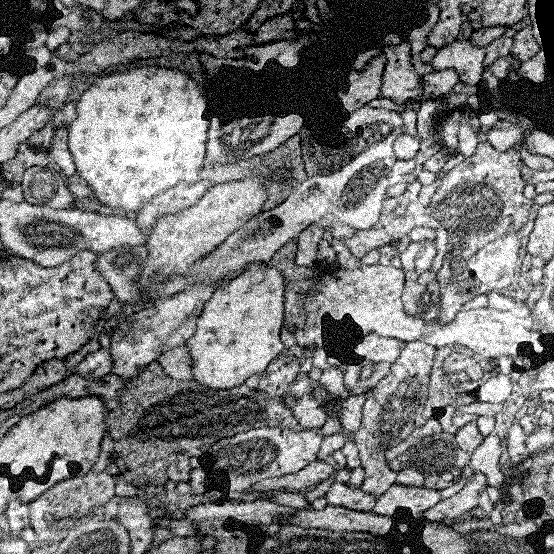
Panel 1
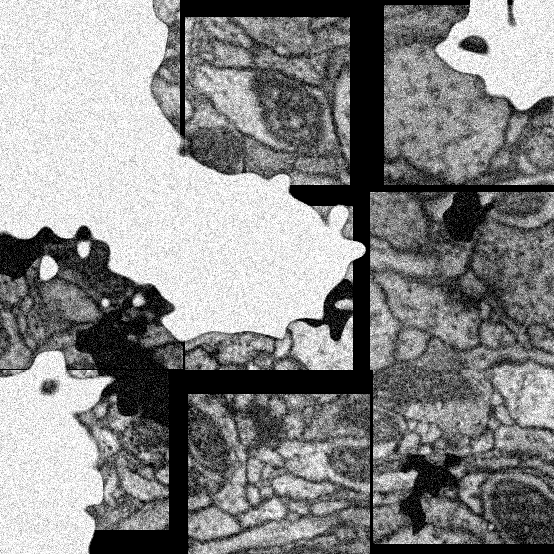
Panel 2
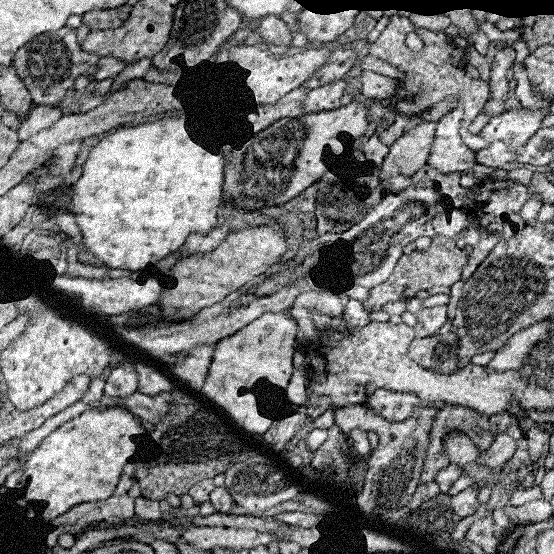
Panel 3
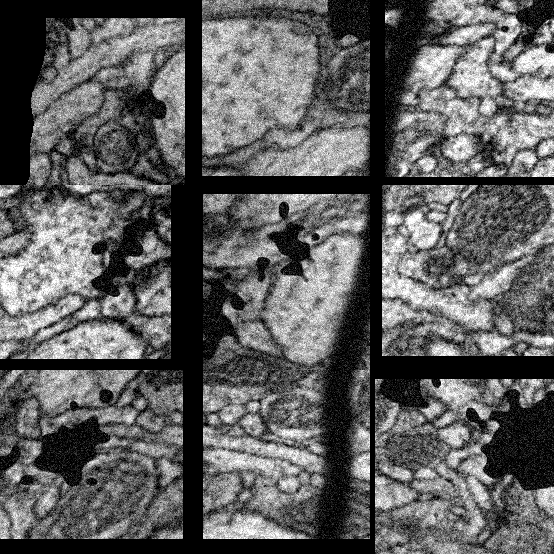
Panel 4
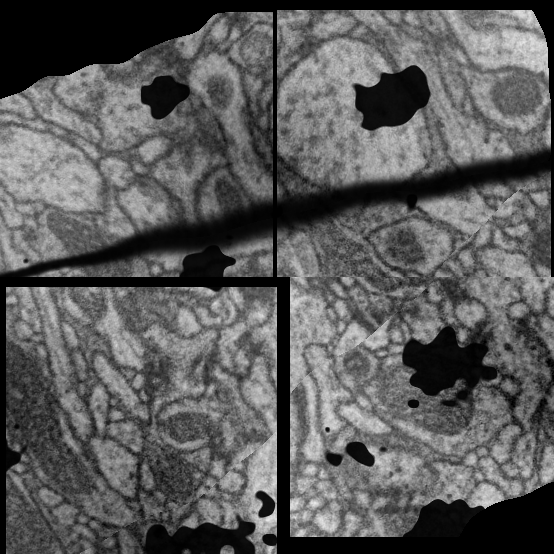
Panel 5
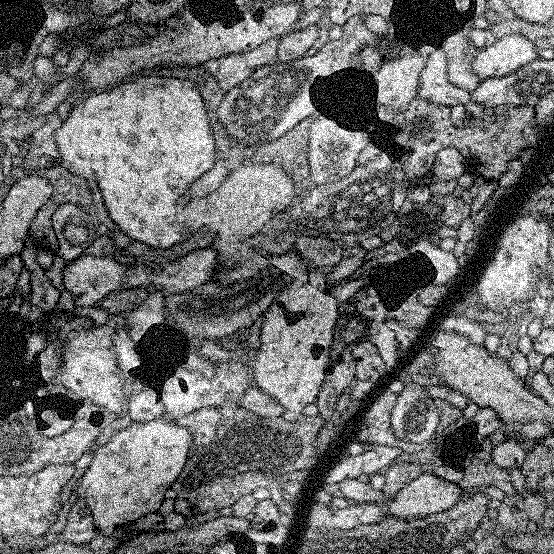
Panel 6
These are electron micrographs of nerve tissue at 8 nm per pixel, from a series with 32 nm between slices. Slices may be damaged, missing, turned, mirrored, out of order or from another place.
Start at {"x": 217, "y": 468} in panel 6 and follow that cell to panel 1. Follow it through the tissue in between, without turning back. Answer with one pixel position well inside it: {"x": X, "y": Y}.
{"x": 158, "y": 418}

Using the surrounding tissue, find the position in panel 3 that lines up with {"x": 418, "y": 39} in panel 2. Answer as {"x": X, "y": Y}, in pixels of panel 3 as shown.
{"x": 166, "y": 115}

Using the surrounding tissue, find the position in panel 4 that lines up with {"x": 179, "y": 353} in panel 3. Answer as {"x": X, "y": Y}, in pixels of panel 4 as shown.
{"x": 240, "y": 268}

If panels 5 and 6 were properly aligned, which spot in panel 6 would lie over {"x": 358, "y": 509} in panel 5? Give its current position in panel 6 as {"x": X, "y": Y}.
{"x": 544, "y": 308}

